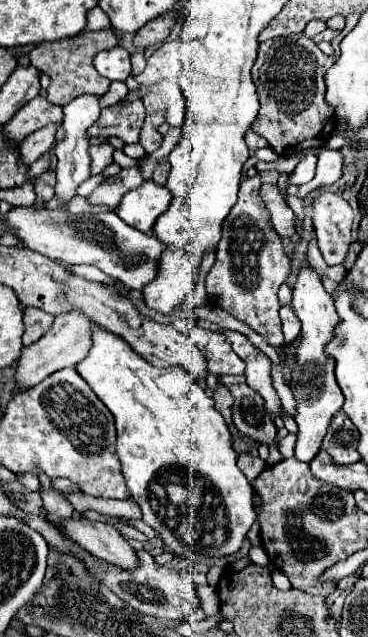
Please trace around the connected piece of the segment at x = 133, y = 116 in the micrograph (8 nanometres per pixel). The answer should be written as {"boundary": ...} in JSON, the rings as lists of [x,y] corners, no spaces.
{"boundary":[[[132,101],[126,105],[106,107],[100,119],[88,129],[90,137],[120,137],[124,143],[138,143],[144,125],[146,107],[142,101]]]}

